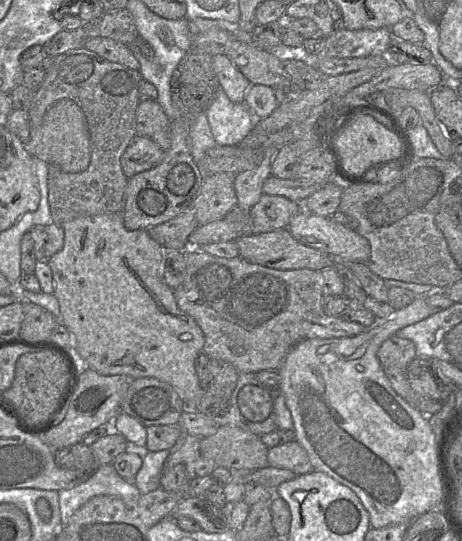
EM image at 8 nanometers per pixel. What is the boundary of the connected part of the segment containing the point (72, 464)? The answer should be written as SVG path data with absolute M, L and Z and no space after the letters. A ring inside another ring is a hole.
M82 442L56 450L54 456L58 466L76 472L73 487L85 481L100 466L91 448Z

